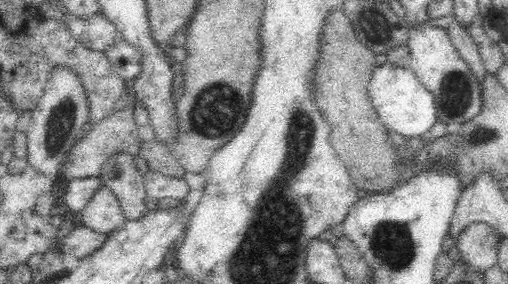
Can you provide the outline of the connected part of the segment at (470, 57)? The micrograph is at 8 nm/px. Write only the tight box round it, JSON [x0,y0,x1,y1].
[445,19,488,84]

